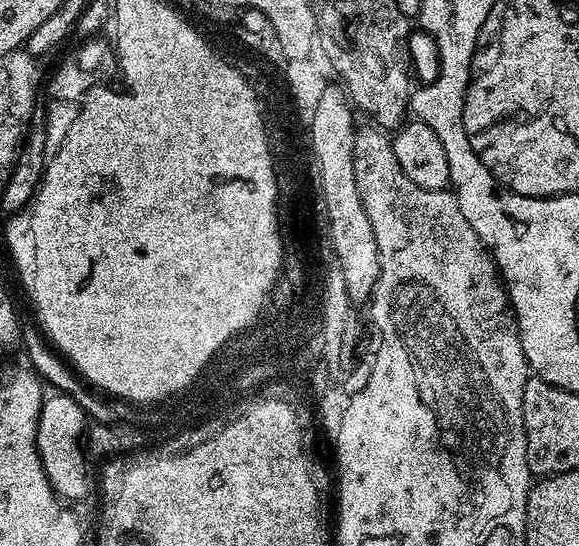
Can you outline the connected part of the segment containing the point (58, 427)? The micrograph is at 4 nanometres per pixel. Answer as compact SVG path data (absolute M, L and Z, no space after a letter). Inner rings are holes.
M55 391L55 394L44 396L43 406L41 407L41 415L39 416L39 431L37 439L39 444L39 458L43 464L45 475L49 479L49 483L53 487L53 491L58 493L64 502L79 501L91 489L91 481L87 478L88 458L85 456L85 430L89 425L88 414L84 410L84 406L78 401L75 402L74 396L68 395L66 392Z

